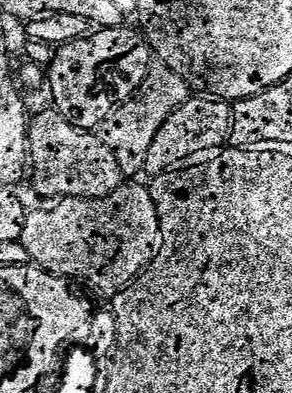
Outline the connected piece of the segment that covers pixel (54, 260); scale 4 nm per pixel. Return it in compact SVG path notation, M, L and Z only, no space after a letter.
M124 182L120 188L116 190L113 194L108 196L102 196L96 200L86 200L85 198L77 198L76 196L69 196L58 201L59 204L56 208L51 208L48 212L34 212L34 210L28 211L27 221L23 227L23 239L21 241L21 247L28 252L30 263L43 268L47 272L54 272L60 276L65 276L68 278L76 278L75 276L80 276L83 280L88 280L95 288L100 288L103 292L108 292L108 294L114 294L121 288L128 287L131 281L155 259L155 253L157 251L156 244L159 240L159 215L157 214L157 206L153 202L151 197L150 187L144 186L143 188L139 182Z

